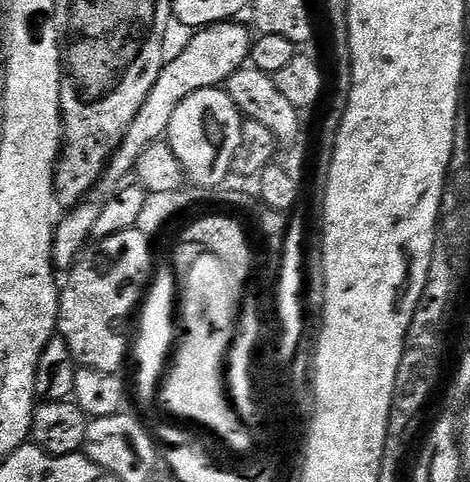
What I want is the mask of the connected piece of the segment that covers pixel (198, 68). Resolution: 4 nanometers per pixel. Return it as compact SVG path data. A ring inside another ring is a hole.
M231 20L197 29L191 35L193 38L185 44L184 51L173 62L172 59L165 61L154 88L150 88L150 96L146 96L146 104L142 104L138 116L134 116L134 124L126 128L126 136L120 141L114 156L104 169L104 177L96 184L95 193L101 194L101 199L111 198L121 189L122 184L133 177L142 152L146 152L150 144L161 141L167 135L170 116L174 116L174 108L178 108L178 104L182 104L186 96L194 96L194 92L199 90L223 87L228 78L234 76L234 72L249 61L254 40L249 27L245 26Z

